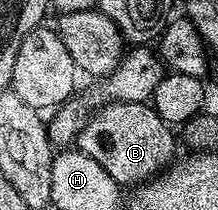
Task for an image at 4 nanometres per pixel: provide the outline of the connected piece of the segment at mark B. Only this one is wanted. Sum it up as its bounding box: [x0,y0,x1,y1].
[75,103,175,185]

